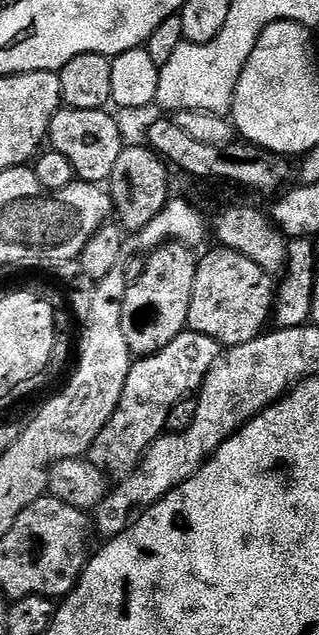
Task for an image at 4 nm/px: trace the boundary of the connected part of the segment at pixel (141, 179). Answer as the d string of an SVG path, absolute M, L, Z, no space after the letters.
M128 143L124 146L117 157L117 163L113 166L113 174L109 181L114 215L118 223L131 234L149 226L149 222L153 222L153 218L161 214L161 210L173 196L170 176L172 173L167 161L157 155L152 148L139 144Z

